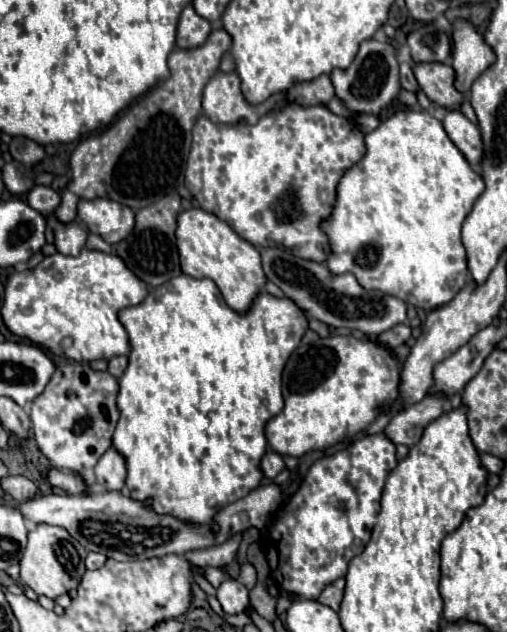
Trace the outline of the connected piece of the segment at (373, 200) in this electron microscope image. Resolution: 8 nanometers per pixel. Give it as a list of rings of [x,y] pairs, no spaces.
[[[398,110],[398,112],[394,112],[374,132],[366,134],[366,156],[358,164],[354,164],[350,170],[346,170],[346,174],[342,176],[342,182],[338,186],[338,202],[334,206],[334,212],[332,212],[330,220],[322,224],[324,232],[330,238],[330,248],[332,248],[332,254],[328,258],[330,272],[332,274],[352,272],[366,290],[380,290],[384,294],[396,296],[396,298],[400,298],[404,302],[410,302],[416,308],[424,308],[426,312],[450,302],[462,290],[462,286],[468,280],[468,260],[466,260],[466,248],[462,244],[462,224],[464,224],[468,212],[472,210],[472,204],[476,202],[476,198],[482,192],[484,192],[482,176],[472,170],[472,166],[468,164],[462,150],[446,134],[440,120],[436,120],[432,114],[428,114],[424,110],[422,112],[414,112],[414,110]]]

